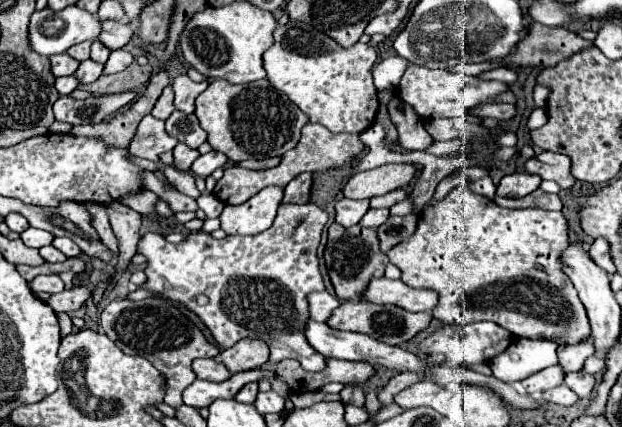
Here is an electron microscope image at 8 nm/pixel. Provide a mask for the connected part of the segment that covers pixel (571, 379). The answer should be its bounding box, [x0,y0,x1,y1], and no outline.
[564,372,596,398]

